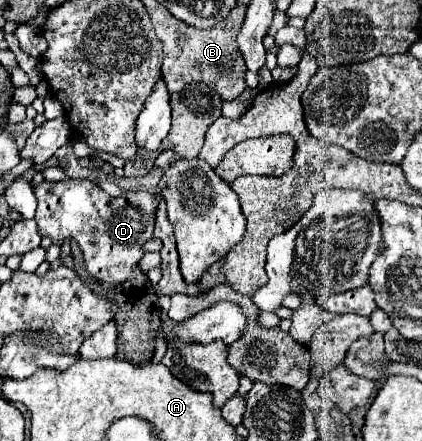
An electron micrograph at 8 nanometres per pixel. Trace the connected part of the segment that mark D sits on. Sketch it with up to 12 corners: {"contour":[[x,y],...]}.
{"contour":[[89,179],[33,185],[39,235],[75,239],[103,289],[153,237],[149,191]]}

